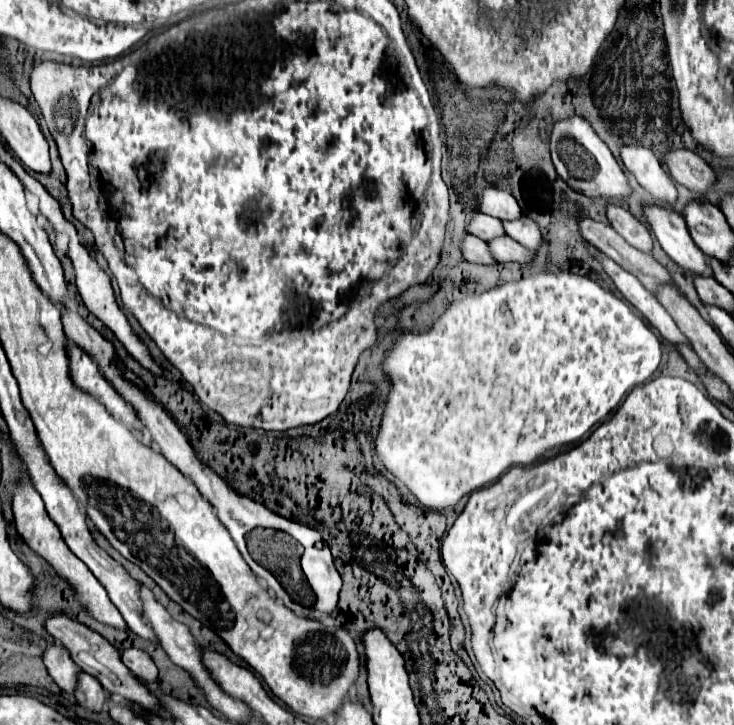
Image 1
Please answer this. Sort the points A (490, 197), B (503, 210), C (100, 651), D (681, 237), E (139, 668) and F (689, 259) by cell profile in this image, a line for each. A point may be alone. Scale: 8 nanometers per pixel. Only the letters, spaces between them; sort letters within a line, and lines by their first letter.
A B
C
D F
E

